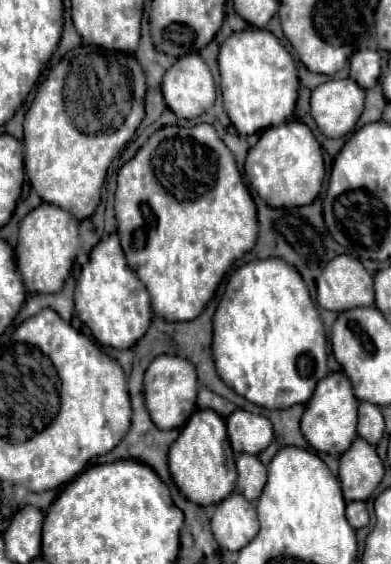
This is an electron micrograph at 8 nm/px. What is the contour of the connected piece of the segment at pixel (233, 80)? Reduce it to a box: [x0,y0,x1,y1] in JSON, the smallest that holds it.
[219,29,299,135]

